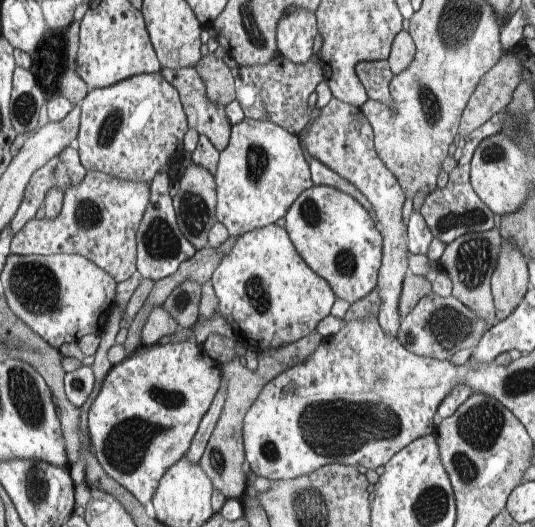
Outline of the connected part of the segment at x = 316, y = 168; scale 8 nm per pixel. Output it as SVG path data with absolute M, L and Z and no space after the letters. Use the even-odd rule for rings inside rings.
M311 158L310 173L311 180L314 181L315 185L327 185L338 188L341 192L346 192L349 196L354 196L355 200L358 200L359 204L362 204L363 208L366 208L367 212L370 212L371 218L377 220L371 202L369 202L369 200L361 194L361 191L357 190L357 187L354 184L351 184L349 180L341 178L339 174L333 172L330 168L327 168L325 164L321 164L321 162L315 160L315 158Z

